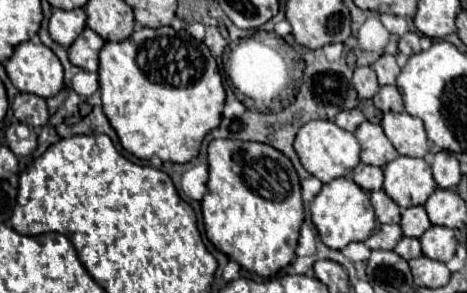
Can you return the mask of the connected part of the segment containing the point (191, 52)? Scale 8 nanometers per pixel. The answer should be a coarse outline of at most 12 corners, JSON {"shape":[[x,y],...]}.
{"shape":[[141,27],[99,53],[103,113],[139,159],[189,163],[225,103],[209,49]]}

